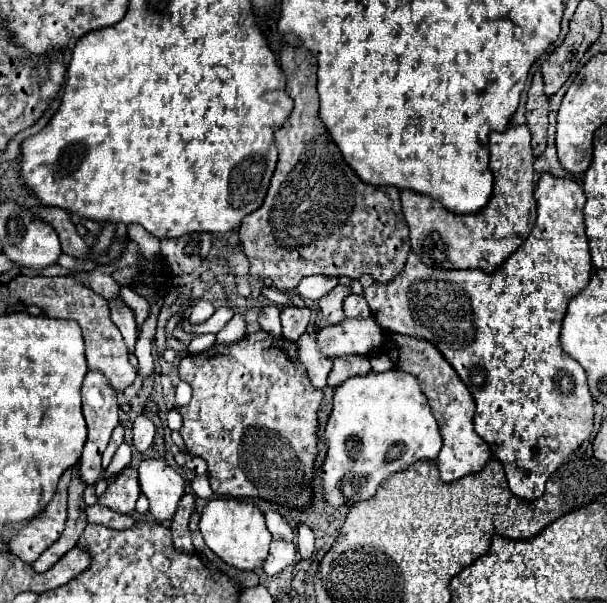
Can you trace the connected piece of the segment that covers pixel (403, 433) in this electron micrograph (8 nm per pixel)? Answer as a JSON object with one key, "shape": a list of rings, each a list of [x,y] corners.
{"shape":[[[389,369],[385,373],[367,373],[363,377],[353,377],[335,389],[333,411],[325,425],[325,445],[327,453],[323,467],[319,469],[319,477],[323,481],[323,497],[327,505],[339,509],[371,499],[385,479],[389,479],[397,471],[405,471],[417,459],[437,459],[441,451],[441,435],[417,379],[403,371]]]}

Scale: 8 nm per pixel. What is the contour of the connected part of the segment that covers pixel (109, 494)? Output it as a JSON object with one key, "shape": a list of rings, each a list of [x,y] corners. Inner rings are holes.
{"shape":[[[125,469],[117,477],[109,481],[107,491],[99,497],[101,505],[107,505],[109,509],[117,513],[131,513],[135,509],[135,501],[139,497],[139,481],[135,469]]]}

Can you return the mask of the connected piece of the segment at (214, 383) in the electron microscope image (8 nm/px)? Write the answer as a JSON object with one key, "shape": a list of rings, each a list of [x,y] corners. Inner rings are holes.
{"shape":[[[259,331],[245,337],[243,343],[217,343],[203,353],[185,355],[179,363],[179,379],[187,381],[193,389],[191,403],[179,407],[183,417],[179,433],[187,451],[207,461],[207,475],[215,493],[231,497],[265,497],[289,509],[301,509],[311,501],[309,483],[317,455],[317,411],[323,393],[309,383],[303,365],[297,361],[297,347],[293,341]]]}

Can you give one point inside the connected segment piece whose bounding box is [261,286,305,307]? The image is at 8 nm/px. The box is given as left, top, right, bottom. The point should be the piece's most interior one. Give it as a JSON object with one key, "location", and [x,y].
{"location":[274,295]}

